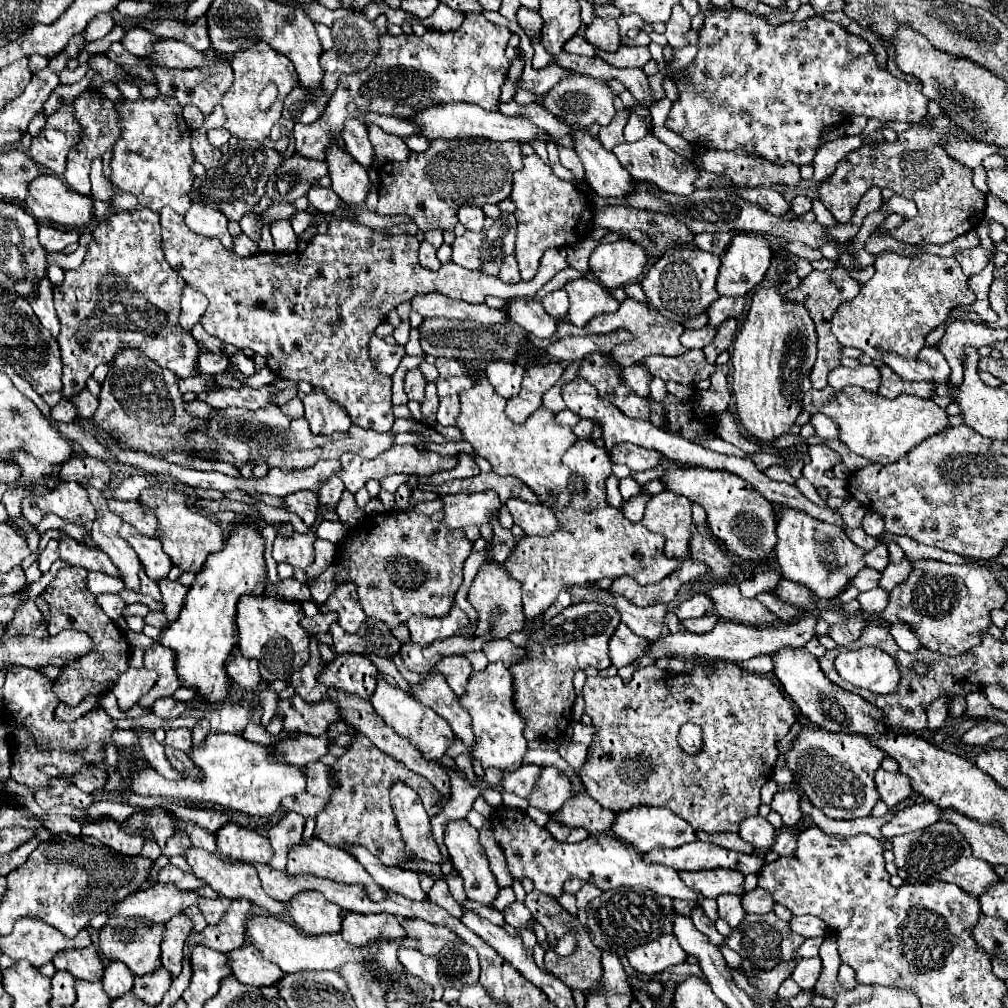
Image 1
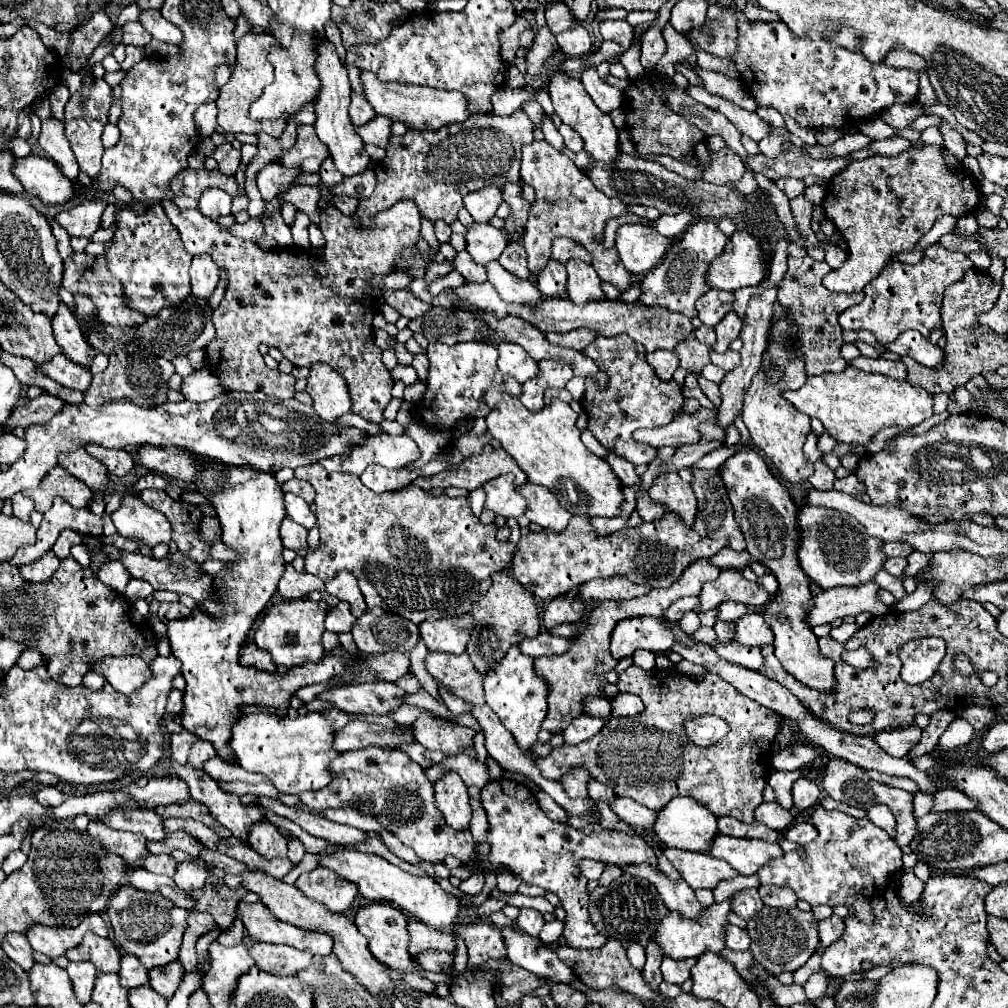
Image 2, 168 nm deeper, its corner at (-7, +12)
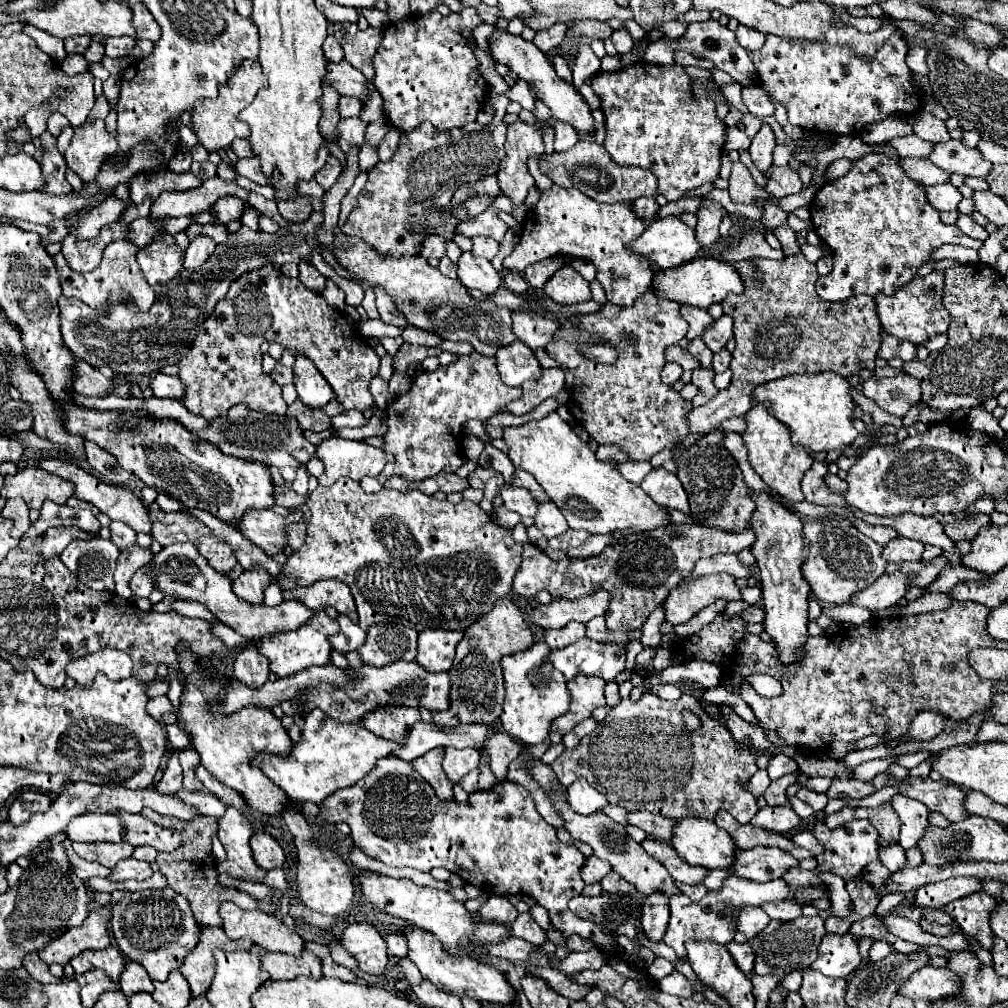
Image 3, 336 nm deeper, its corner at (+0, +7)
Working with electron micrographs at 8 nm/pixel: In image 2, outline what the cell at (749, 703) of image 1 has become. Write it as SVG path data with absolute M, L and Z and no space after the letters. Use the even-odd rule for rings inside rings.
M630 666L618 676L616 686L620 692L638 694L646 710L634 720L612 720L604 724L604 728L588 742L582 742L578 746L562 744L558 748L552 748L548 756L536 760L536 766L544 778L558 780L570 768L580 766L588 770L592 778L610 786L616 796L628 796L652 810L660 810L668 800L676 796L690 796L700 804L704 804L718 818L732 816L740 822L754 820L754 808L764 802L762 792L768 780L768 770L772 768L770 758L772 742L780 728L778 716L772 710L760 706L758 702L752 702L750 698L744 698L744 694L734 690L734 686L720 680L716 674L706 674L702 680L696 680L694 676L682 674L674 668L648 672L642 670L640 666ZM704 712L724 718L730 726L730 732L710 748L698 748L696 744L690 744L682 732L682 714L704 714Z

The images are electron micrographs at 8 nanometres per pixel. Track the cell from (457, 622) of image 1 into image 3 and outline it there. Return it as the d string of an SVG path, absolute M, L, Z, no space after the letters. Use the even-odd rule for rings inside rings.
M429 629L419 633L417 663L429 673L449 671L457 643L463 639L463 631L437 631Z

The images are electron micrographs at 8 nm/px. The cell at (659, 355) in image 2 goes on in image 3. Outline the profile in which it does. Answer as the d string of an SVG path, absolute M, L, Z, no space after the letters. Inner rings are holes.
M665 363L663 371L661 371L661 381L671 387L677 379L681 379L681 375L683 375L683 369L677 363Z

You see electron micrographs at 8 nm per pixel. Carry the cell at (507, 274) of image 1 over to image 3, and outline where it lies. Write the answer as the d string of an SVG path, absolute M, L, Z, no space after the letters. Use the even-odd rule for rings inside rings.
M505 271L503 273L503 283L515 295L523 295L529 289L529 283L523 279L523 275L521 273L513 273L513 271Z

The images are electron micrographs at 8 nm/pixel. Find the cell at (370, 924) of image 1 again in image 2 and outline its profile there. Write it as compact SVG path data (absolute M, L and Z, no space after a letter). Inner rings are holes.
M368 904L358 908L356 918L354 918L358 930L368 938L368 948L374 954L374 958L386 966L390 966L392 970L398 972L398 976L410 984L414 990L420 990L424 994L434 994L436 984L430 982L426 976L422 976L424 968L420 964L414 962L412 954L408 952L408 932L406 932L406 916L402 910L390 906L390 904Z

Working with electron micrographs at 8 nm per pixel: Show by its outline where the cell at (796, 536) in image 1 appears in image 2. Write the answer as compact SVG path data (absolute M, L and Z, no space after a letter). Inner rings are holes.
M804 506L798 510L800 526L800 548L798 560L802 570L824 590L836 586L860 586L872 580L884 564L886 554L882 552L882 542L872 538L860 522L840 520L840 512L816 506Z

